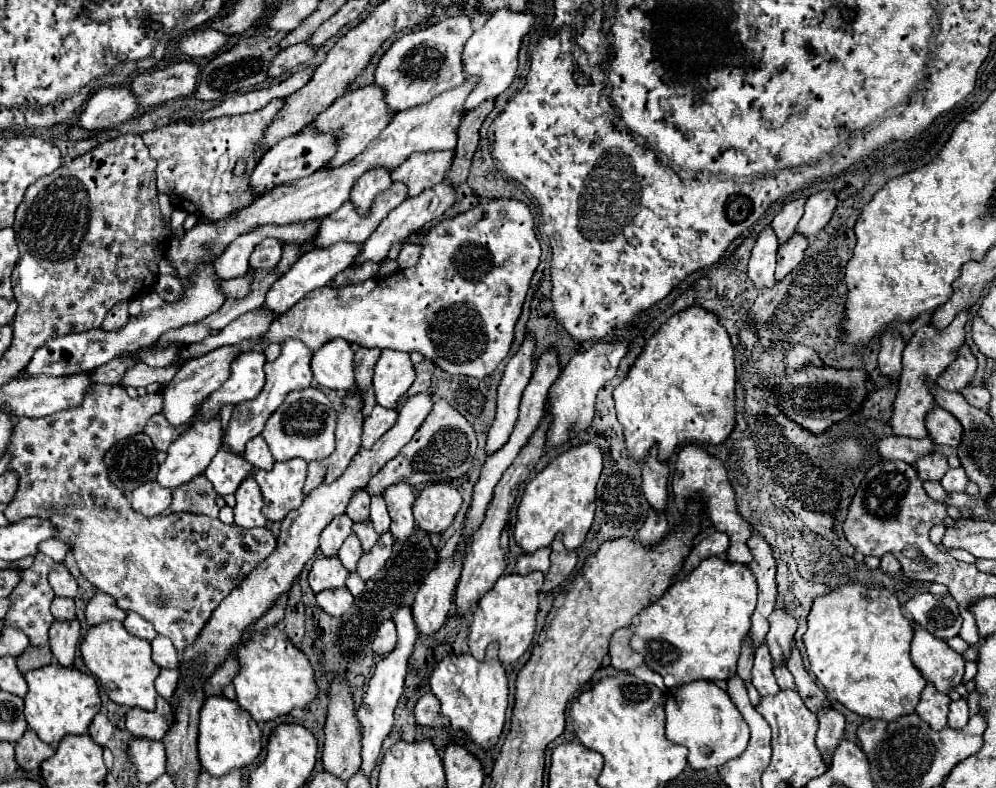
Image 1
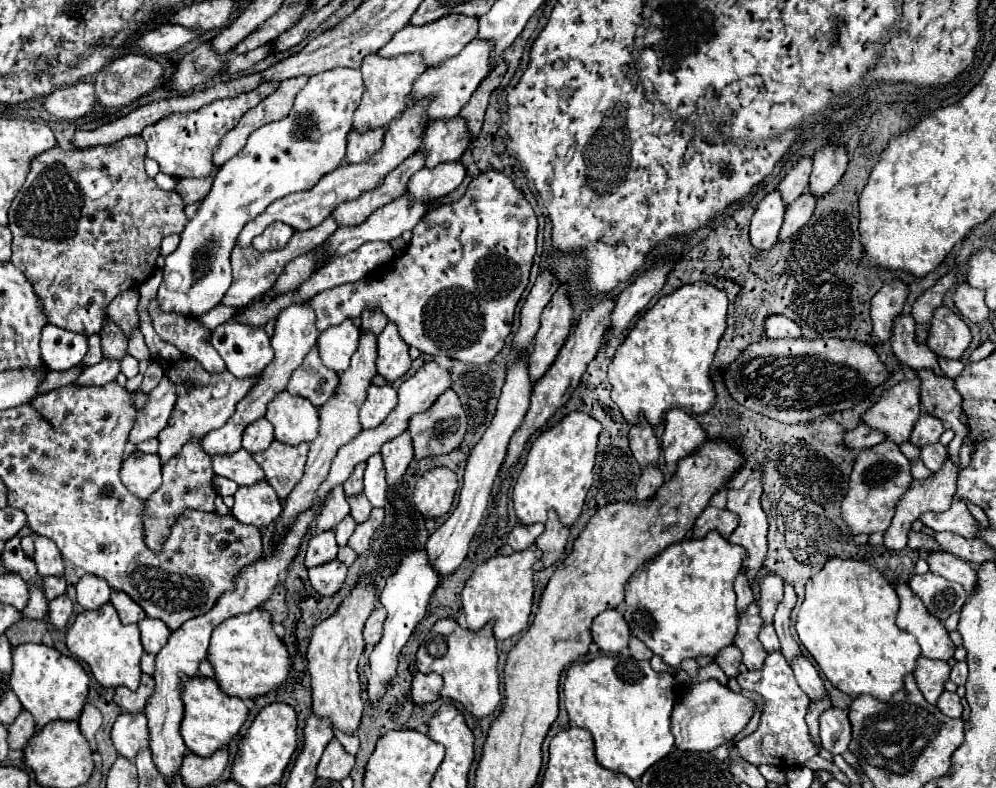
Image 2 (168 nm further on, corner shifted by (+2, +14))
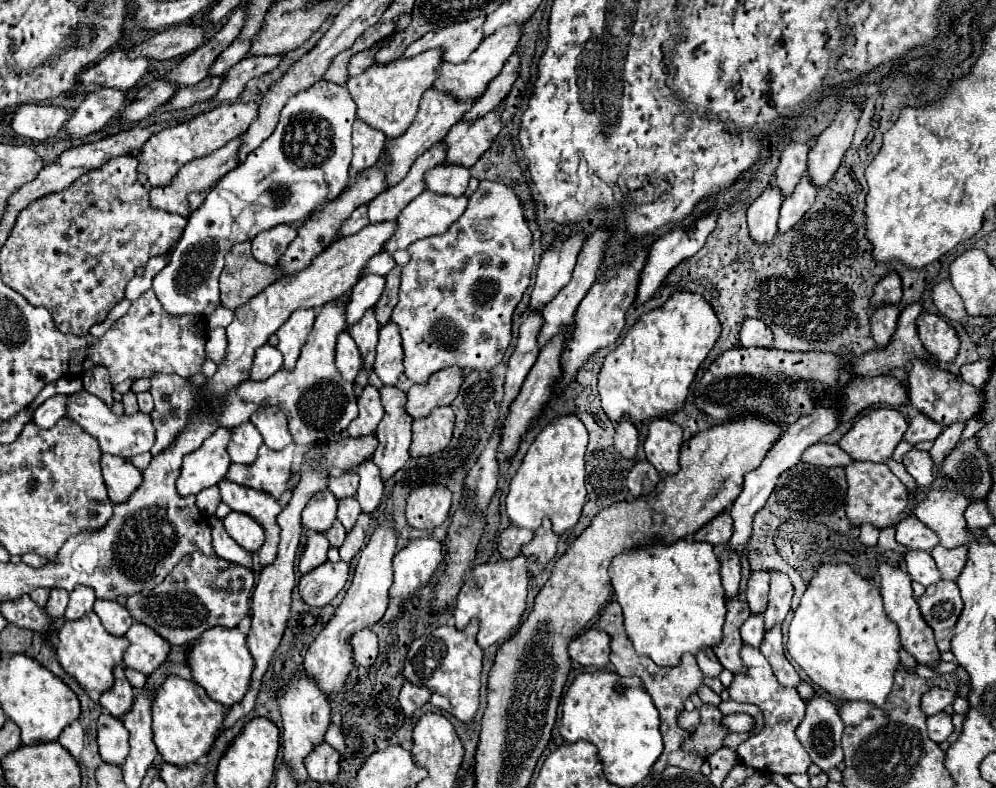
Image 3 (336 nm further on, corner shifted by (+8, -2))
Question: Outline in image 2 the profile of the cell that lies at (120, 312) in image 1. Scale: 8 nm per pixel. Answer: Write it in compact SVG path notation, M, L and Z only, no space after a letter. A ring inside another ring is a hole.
M105 318L103 330L101 330L101 348L103 348L103 358L109 360L121 360L127 354L127 340L121 336L121 330Z

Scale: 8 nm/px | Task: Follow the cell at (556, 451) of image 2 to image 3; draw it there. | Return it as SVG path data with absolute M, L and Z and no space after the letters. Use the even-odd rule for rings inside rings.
M561 416L549 422L529 446L517 474L509 484L505 498L511 524L517 528L537 530L543 518L549 518L555 534L573 528L581 516L585 502L585 450L589 434L577 416Z

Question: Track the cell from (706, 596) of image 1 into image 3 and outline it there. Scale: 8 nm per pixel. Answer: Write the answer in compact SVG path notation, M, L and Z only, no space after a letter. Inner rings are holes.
M679 540L671 546L649 544L633 548L617 556L611 562L609 574L615 590L615 600L623 608L625 632L633 642L637 654L649 656L657 666L673 668L679 664L683 654L697 654L703 648L713 648L723 638L725 622L725 588L721 584L721 562L713 554L713 546L707 542L685 542Z

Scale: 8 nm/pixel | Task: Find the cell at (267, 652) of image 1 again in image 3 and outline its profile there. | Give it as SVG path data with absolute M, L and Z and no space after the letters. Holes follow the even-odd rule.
M215 626L201 634L201 638L191 644L189 666L193 672L193 680L205 688L211 700L231 708L247 694L247 686L251 684L251 672L255 668L255 660L247 648L247 634L239 628L223 628Z

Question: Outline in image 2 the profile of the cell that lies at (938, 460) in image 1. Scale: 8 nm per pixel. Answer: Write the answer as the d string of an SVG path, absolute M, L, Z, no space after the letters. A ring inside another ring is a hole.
M921 414L917 424L913 426L911 430L911 442L913 444L933 444L933 442L939 442L939 436L943 434L943 422L937 420L935 416L931 414Z

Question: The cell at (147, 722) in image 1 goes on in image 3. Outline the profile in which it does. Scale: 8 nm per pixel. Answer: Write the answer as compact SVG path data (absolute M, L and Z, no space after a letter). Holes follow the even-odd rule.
M117 666L115 668L115 684L113 684L113 688L109 692L101 694L99 702L111 716L121 718L123 712L131 710L133 700L135 700L135 690L131 688L131 684L127 684L123 666Z

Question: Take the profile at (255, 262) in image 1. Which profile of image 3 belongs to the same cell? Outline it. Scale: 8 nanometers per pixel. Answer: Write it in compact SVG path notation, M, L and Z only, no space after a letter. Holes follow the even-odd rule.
M279 224L279 228L261 232L259 236L255 236L255 240L251 240L255 260L269 266L277 266L279 258L285 254L285 250L295 240L295 236L297 236L297 228L289 224Z

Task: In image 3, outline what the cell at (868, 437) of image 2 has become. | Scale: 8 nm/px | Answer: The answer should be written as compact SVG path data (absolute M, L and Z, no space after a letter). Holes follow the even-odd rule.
M817 442L811 448L807 448L801 456L803 462L811 462L815 466L849 466L853 460L843 452L837 444L823 444Z

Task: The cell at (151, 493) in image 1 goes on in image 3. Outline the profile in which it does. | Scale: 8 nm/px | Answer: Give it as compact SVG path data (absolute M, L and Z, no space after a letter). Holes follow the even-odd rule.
M103 454L101 468L107 492L115 504L123 504L123 500L127 500L131 492L135 492L135 488L139 488L139 484L143 482L143 472L125 458Z

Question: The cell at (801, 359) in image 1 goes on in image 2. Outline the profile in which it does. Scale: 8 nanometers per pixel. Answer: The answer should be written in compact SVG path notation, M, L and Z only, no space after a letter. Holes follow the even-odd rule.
M773 314L765 318L765 336L767 338L785 338L785 336L797 338L801 336L801 328L793 320Z

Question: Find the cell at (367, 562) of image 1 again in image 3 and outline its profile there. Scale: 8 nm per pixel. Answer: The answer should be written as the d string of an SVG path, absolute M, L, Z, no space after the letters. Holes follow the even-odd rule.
M361 514L359 520L357 520L357 524L355 524L355 528L347 534L343 546L339 548L339 554L341 554L341 560L343 560L343 562L351 562L353 556L355 556L355 554L361 550L361 546L365 544L365 530L369 528L369 522L371 522L371 518L369 518L367 514Z

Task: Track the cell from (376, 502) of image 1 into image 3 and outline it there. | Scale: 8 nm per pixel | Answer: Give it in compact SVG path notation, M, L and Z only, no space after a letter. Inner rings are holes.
M365 460L363 464L359 464L357 474L361 476L361 482L355 498L361 504L361 510L371 514L379 506L379 500L383 496L383 480L379 476L379 468L373 464L373 460Z

